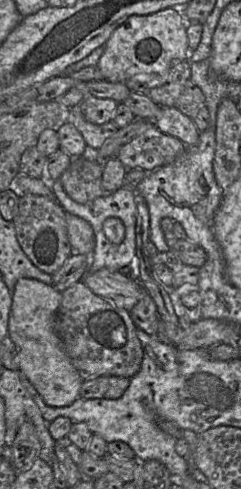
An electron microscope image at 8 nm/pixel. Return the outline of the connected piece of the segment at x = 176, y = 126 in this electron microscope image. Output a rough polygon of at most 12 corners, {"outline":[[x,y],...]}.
{"outline":[[162,107],[154,124],[186,146],[198,143],[193,119]]}

